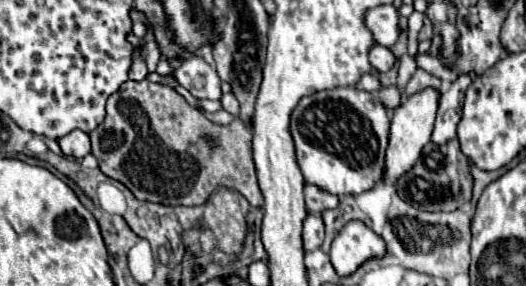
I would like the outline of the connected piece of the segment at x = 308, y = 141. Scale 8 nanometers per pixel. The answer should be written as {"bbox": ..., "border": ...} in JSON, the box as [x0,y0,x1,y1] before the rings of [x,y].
{"bbox":[290,86,390,196],"border":[[[352,86],[324,90],[302,98],[292,112],[290,124],[296,144],[296,160],[304,180],[336,196],[366,192],[382,178],[388,130],[390,120],[378,96]]]}

